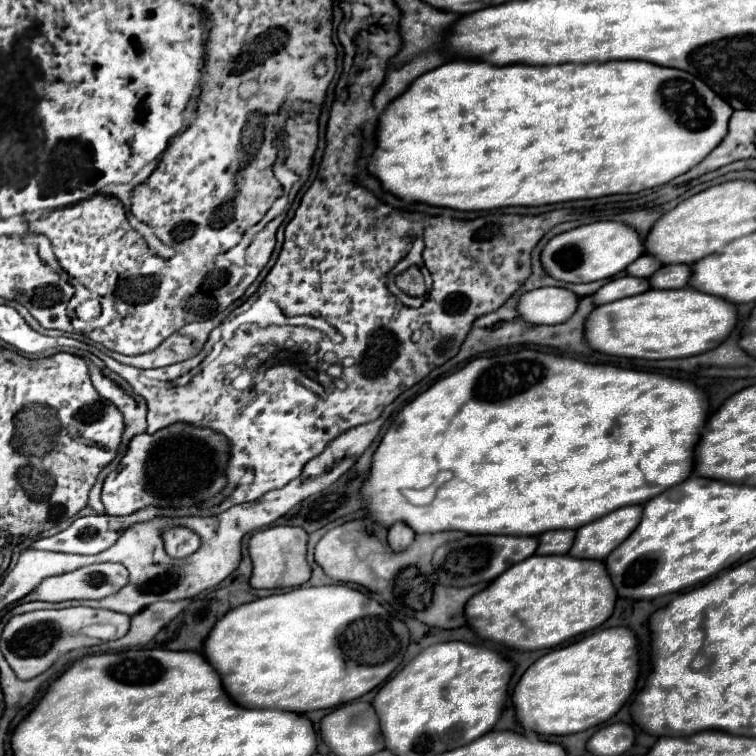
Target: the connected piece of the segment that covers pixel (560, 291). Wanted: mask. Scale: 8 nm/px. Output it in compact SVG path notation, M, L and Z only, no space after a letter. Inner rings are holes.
M537 288L517 302L519 316L529 324L561 324L577 308L577 296L565 288Z

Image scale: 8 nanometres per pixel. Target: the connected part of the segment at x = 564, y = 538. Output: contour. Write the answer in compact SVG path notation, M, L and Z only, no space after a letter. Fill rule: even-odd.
M563 530L563 532L545 532L539 536L537 552L539 556L545 554L565 554L571 548L571 542L575 538L575 530Z

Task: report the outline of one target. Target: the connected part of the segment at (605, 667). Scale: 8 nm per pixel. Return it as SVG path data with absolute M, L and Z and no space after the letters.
M629 628L597 630L569 646L551 650L533 662L513 688L511 700L519 726L543 736L567 736L605 724L633 694L639 660L637 638Z

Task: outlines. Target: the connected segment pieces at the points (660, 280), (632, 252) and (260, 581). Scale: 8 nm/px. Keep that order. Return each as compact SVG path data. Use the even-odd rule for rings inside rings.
M671 264L671 266L663 266L655 272L655 276L649 278L651 288L655 290L677 290L677 288L685 288L687 280L691 276L691 266L687 264Z
M595 222L551 238L541 250L541 266L555 280L579 284L613 278L639 256L643 256L643 240L631 226L621 222Z
M273 526L257 530L249 540L249 556L253 560L251 586L253 588L295 588L309 580L311 568L305 560L307 552L307 532L295 526Z

